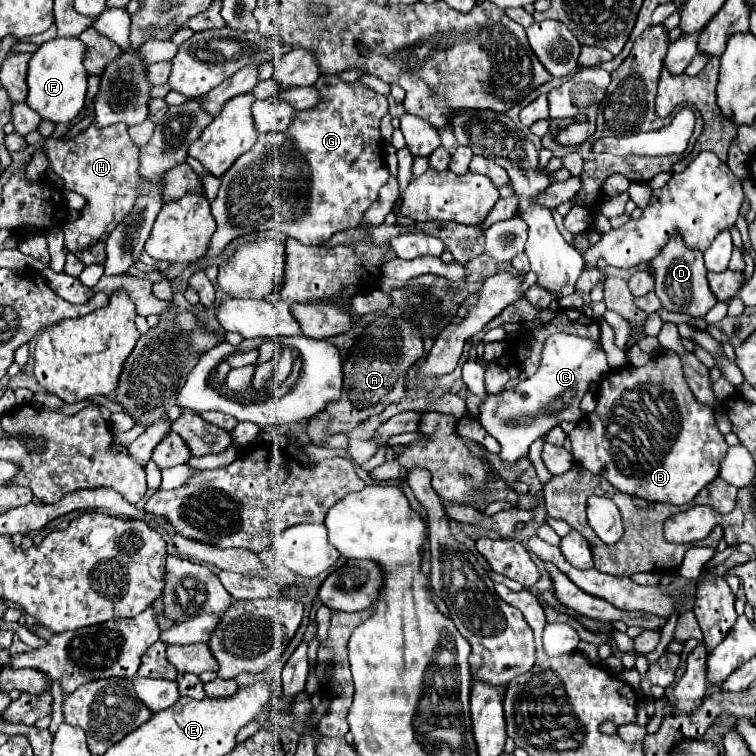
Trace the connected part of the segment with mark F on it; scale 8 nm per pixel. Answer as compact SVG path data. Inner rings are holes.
M57 37L53 41L43 43L29 61L27 71L27 105L33 107L41 115L41 119L49 119L53 123L69 123L75 119L85 105L87 91L87 71L83 67L85 45L77 37Z

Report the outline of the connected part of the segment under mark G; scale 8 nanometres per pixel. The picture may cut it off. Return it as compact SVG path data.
M321 75L315 85L321 95L321 103L317 103L317 107L297 111L289 129L283 133L259 135L253 149L243 153L221 177L219 195L211 203L217 231L213 233L207 251L209 257L217 257L229 241L263 229L283 233L303 245L323 245L333 233L355 227L369 205L377 201L379 189L389 179L389 171L381 159L381 153L385 155L385 141L379 133L379 121L387 115L387 97L375 93L361 81L345 83L337 75Z

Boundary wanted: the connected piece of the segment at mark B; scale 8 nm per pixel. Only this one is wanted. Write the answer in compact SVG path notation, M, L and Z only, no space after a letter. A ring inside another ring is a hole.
M669 349L643 367L625 365L613 369L599 383L597 409L589 413L589 419L587 415L583 417L585 419L569 433L575 463L605 477L615 489L633 497L643 497L651 503L691 503L693 497L719 475L719 461L727 451L727 443L715 423L713 407L695 401L683 377L681 361L677 353Z

